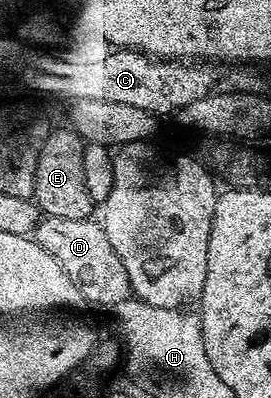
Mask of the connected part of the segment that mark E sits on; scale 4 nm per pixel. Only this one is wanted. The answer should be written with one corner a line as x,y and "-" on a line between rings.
71,127
54,128
39,151
39,159
35,163
35,191
32,200
36,201
38,209
47,217
59,219
90,219
94,216
95,202
87,195
87,182
83,180
83,151
86,142

